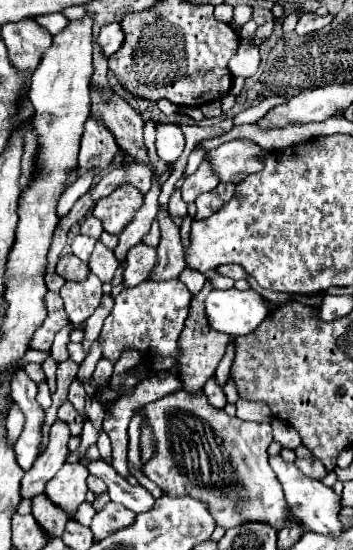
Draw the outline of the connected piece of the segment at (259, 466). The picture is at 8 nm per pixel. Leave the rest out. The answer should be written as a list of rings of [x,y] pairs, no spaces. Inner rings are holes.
[[[198,389],[194,393],[170,393],[154,403],[148,403],[146,407],[142,407],[142,411],[146,415],[146,421],[150,423],[150,429],[154,431],[156,441],[154,455],[146,463],[146,477],[152,479],[162,491],[168,491],[170,495],[192,495],[206,501],[212,517],[216,519],[216,525],[222,525],[224,529],[236,527],[246,521],[262,521],[274,525],[276,529],[282,529],[286,513],[296,519],[290,513],[288,503],[282,495],[282,485],[278,483],[278,479],[274,479],[274,471],[268,463],[266,449],[272,443],[270,423],[242,421],[238,417],[226,415],[224,409],[210,407],[204,389]]]

